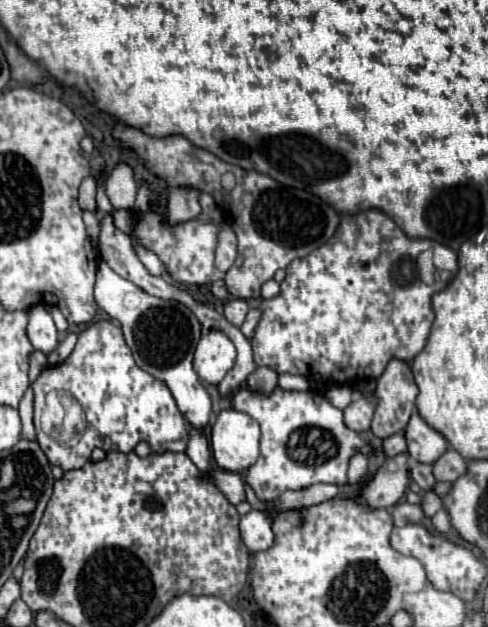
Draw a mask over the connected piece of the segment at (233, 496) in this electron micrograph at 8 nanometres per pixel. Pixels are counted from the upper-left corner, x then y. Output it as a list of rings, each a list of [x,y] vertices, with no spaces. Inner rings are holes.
[[[214,469],[214,471],[210,471],[210,477],[232,505],[238,505],[240,501],[244,501],[244,481],[238,473]]]

